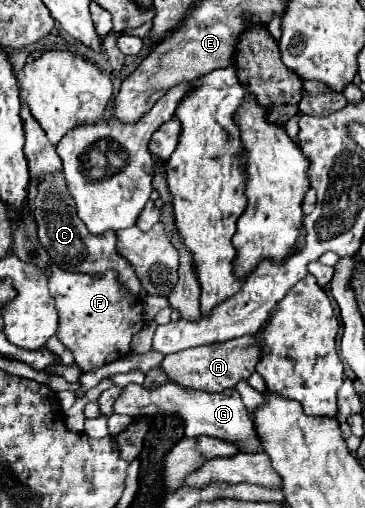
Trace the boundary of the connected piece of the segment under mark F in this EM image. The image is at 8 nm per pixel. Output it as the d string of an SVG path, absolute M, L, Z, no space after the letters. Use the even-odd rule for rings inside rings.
M55 266L49 278L49 292L57 302L57 338L73 352L75 364L83 372L97 370L103 364L123 358L129 352L133 334L145 326L141 318L141 300L121 288L115 272L73 274Z

